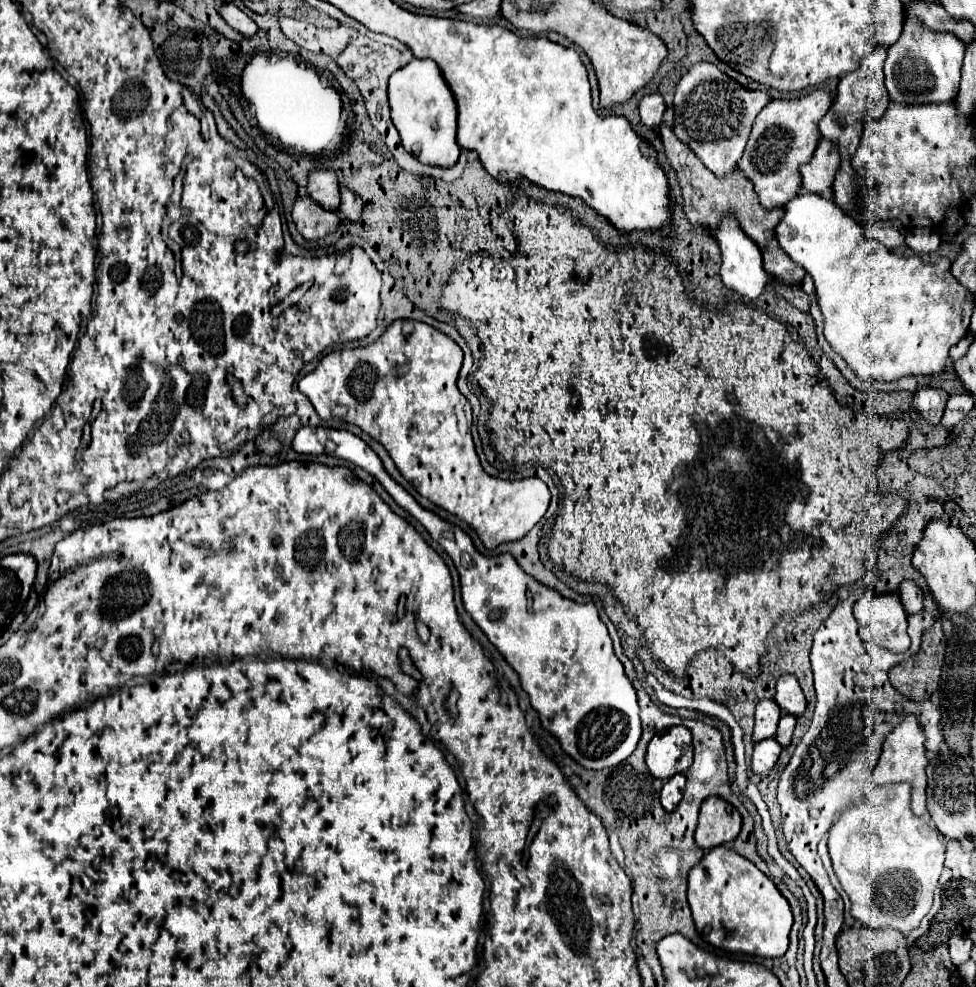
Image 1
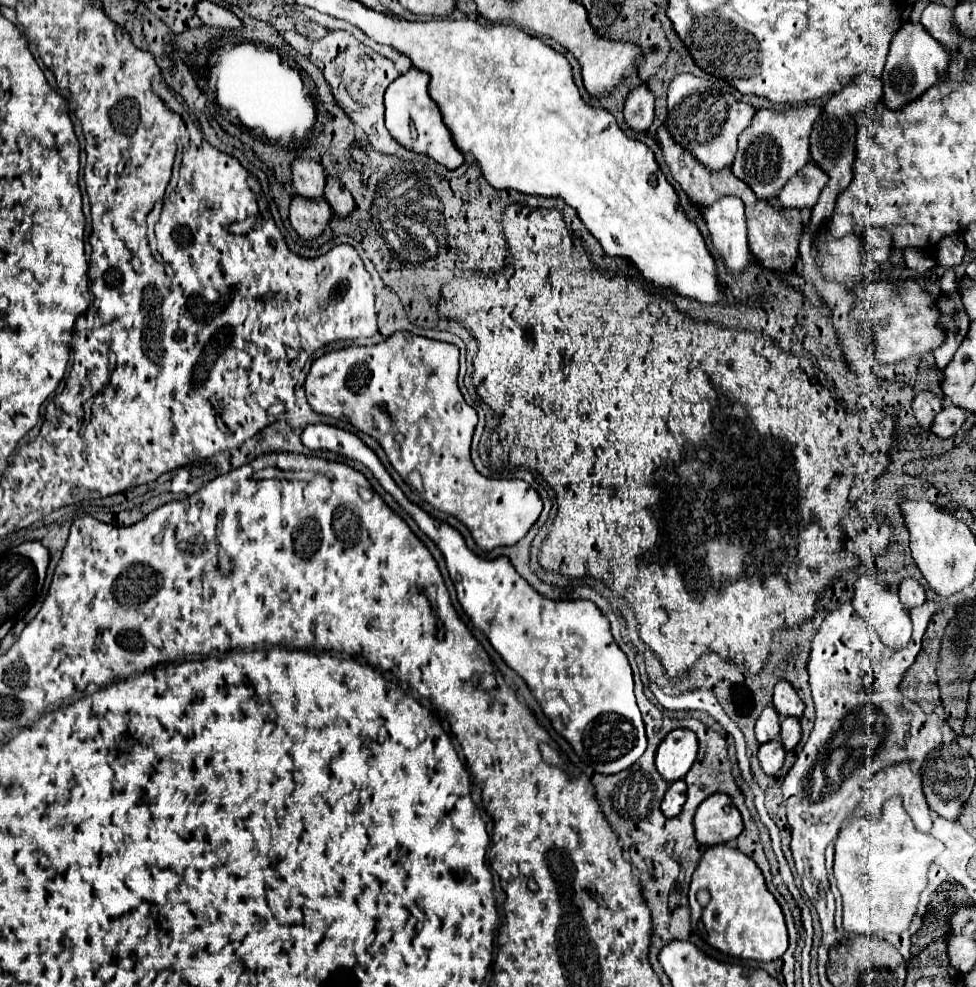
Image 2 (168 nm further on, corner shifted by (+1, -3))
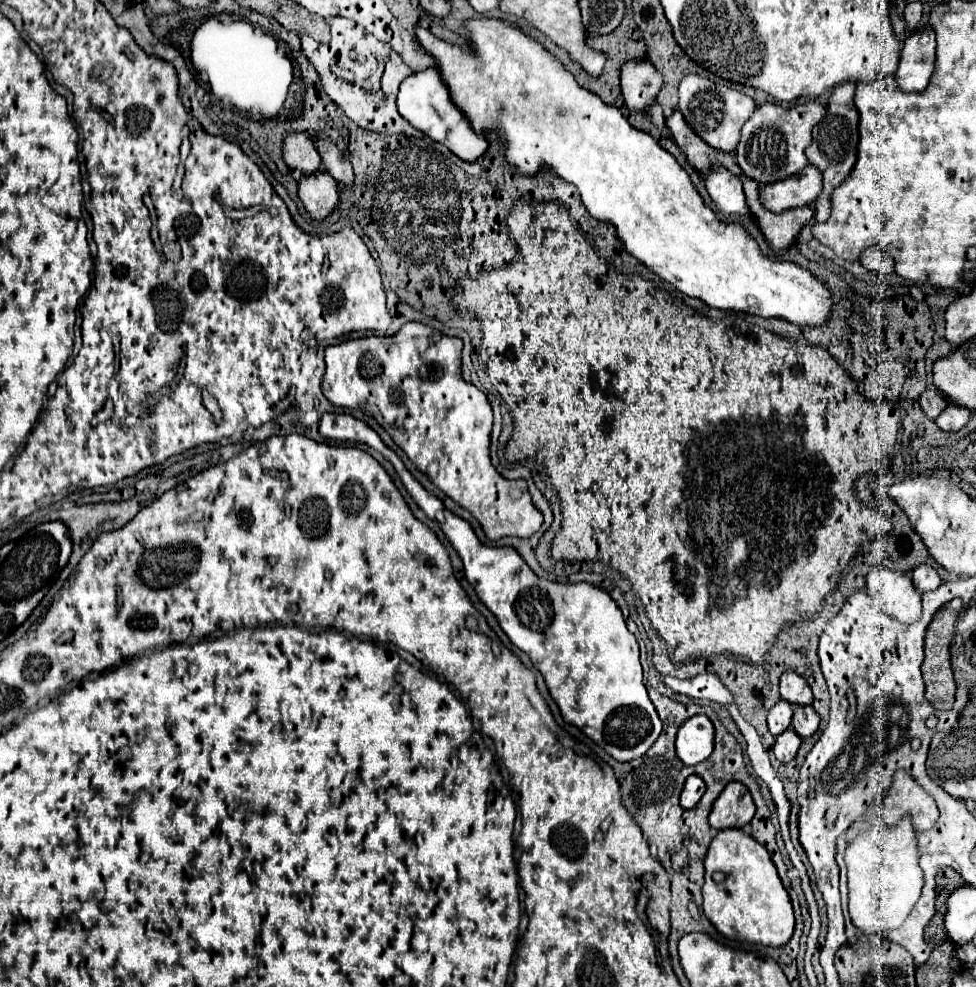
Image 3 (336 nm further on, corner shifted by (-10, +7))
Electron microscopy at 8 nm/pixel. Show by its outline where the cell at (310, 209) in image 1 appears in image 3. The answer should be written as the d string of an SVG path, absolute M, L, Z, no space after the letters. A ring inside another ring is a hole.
M324 171L302 175L298 181L298 197L312 219L324 219L338 203L338 183Z

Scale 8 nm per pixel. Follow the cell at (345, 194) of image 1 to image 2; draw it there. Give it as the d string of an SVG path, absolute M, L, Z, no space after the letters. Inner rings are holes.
M327 177L325 199L329 201L335 215L339 215L339 217L347 217L355 209L353 195L345 187L341 187L341 183L335 177Z

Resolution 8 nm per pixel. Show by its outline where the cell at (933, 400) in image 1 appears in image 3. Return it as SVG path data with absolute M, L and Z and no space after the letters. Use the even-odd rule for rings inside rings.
M926 389L926 391L920 395L918 403L920 403L922 411L926 413L926 417L928 417L930 421L934 421L934 419L946 409L946 405L948 405L948 401L944 399L944 395L942 395L940 391L936 391L936 389Z

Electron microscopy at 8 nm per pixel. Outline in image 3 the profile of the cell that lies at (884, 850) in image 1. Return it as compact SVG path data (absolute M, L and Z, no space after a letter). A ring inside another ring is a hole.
M910 819L898 821L896 827L870 829L860 833L846 849L848 863L848 907L854 927L866 935L886 935L902 925L920 899L924 873L918 865L916 833Z

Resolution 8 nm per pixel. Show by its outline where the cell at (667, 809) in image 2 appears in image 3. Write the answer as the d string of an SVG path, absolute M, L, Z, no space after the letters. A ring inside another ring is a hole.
M690 775L690 777L686 779L684 791L682 791L682 795L680 795L680 805L682 805L684 809L692 809L692 807L702 799L704 791L706 791L704 781L702 781L698 775Z

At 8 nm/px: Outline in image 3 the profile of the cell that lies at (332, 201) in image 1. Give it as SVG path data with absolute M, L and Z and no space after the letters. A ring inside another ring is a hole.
M288 133L282 139L282 157L290 169L300 169L304 175L312 175L322 163L314 141L306 133Z

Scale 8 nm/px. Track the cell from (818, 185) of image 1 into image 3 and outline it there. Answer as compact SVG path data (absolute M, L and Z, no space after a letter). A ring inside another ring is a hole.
M806 165L798 175L758 187L758 193L768 211L782 213L788 209L812 205L820 195L820 187L820 171L816 171L816 167L812 165Z

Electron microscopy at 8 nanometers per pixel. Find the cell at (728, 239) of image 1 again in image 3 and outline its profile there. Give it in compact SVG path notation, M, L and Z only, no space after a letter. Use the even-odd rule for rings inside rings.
M716 167L714 171L706 173L704 185L708 189L708 195L724 215L750 215L742 179L738 175L732 175L726 167Z

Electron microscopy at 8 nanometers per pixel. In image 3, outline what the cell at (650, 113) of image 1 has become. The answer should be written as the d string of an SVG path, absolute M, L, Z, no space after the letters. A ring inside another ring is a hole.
M644 59L644 63L632 61L624 63L624 67L620 69L620 87L628 109L638 113L644 111L650 101L656 99L656 93L662 87L662 79L656 67L648 63L648 59Z

